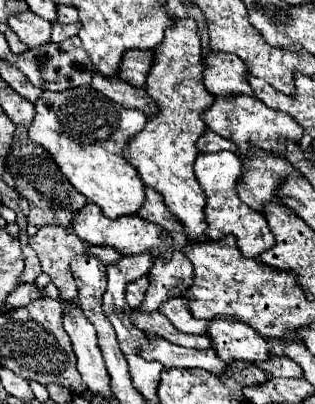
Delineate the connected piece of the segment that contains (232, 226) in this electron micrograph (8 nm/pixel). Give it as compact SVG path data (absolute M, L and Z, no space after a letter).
M220 151L220 153L200 153L194 163L194 173L202 189L206 191L208 203L206 203L206 221L208 229L206 235L216 241L226 235L238 237L238 249L248 259L258 259L264 251L274 247L274 235L266 223L266 217L262 213L256 213L248 205L244 205L236 193L238 181L242 177L244 161L232 153L232 151Z

